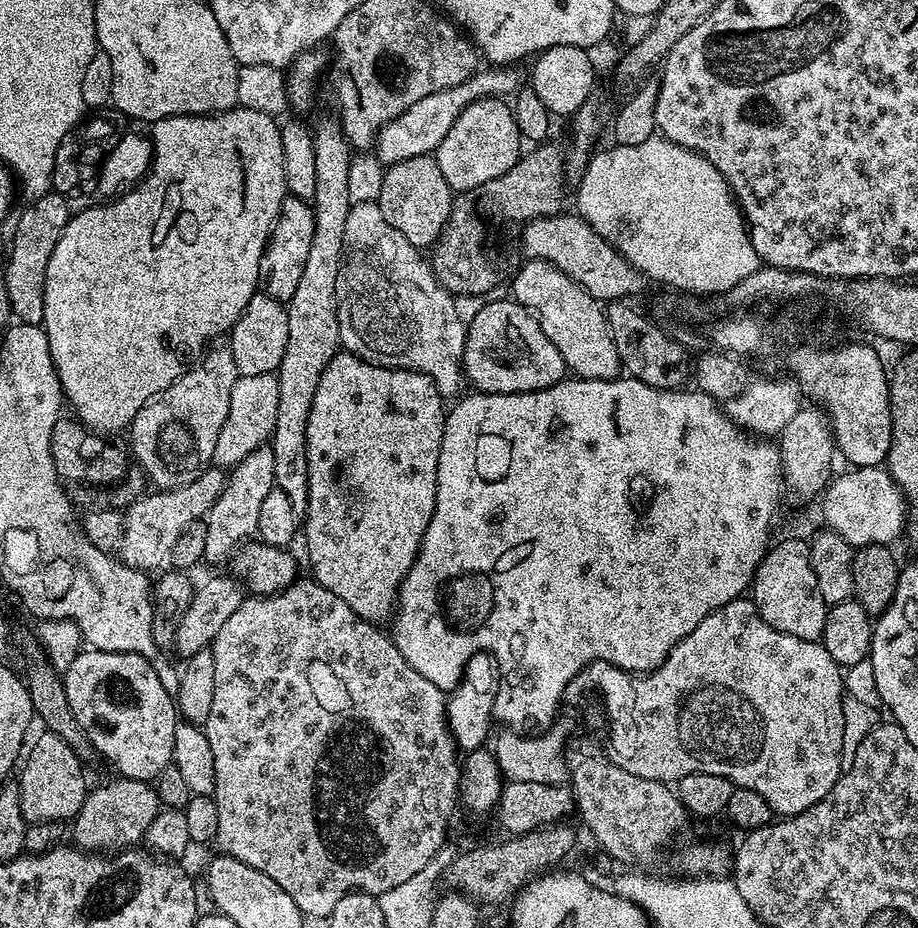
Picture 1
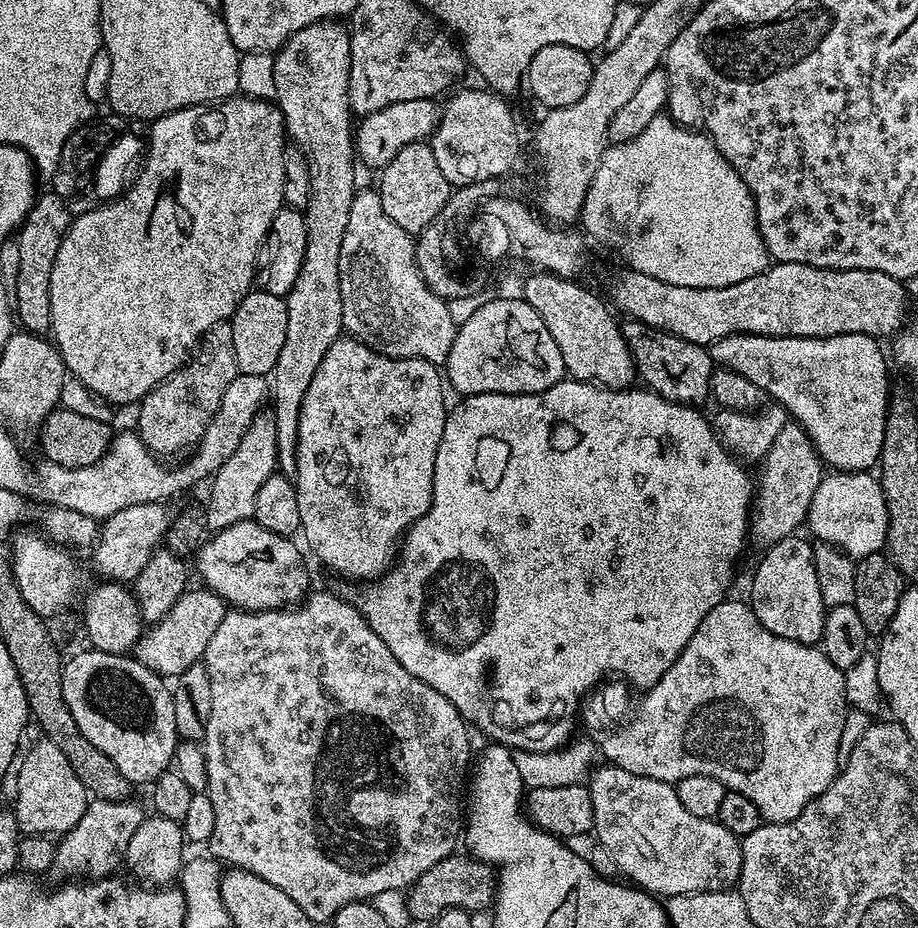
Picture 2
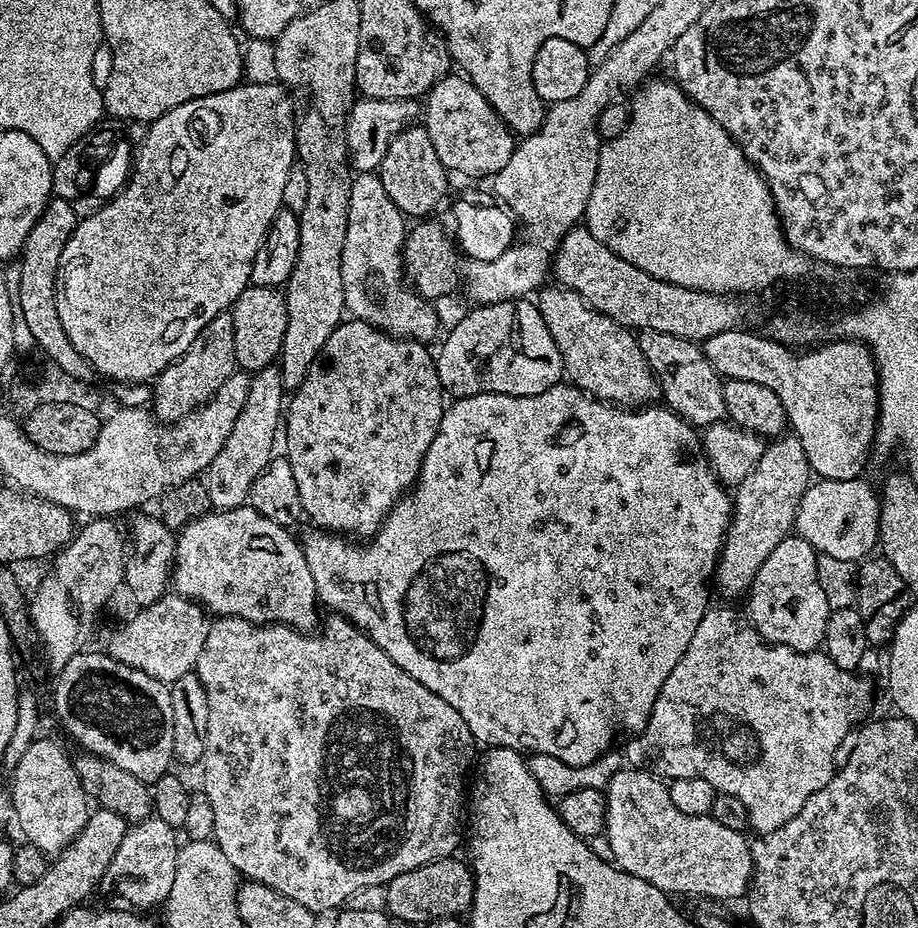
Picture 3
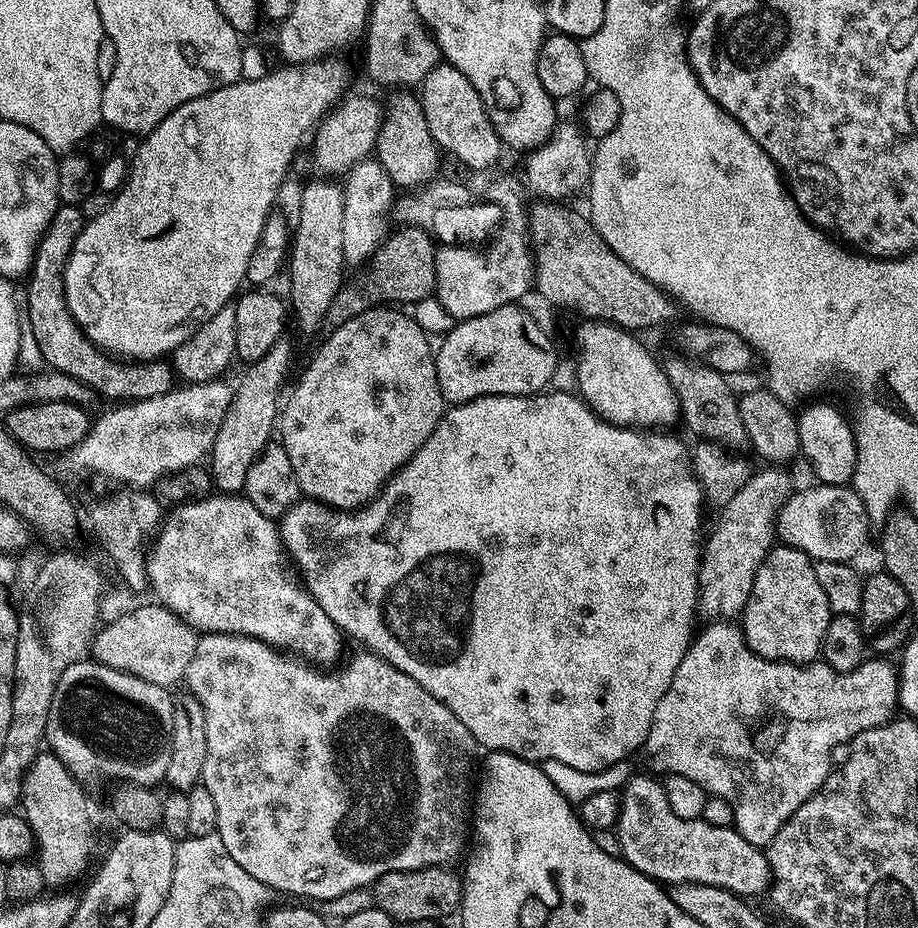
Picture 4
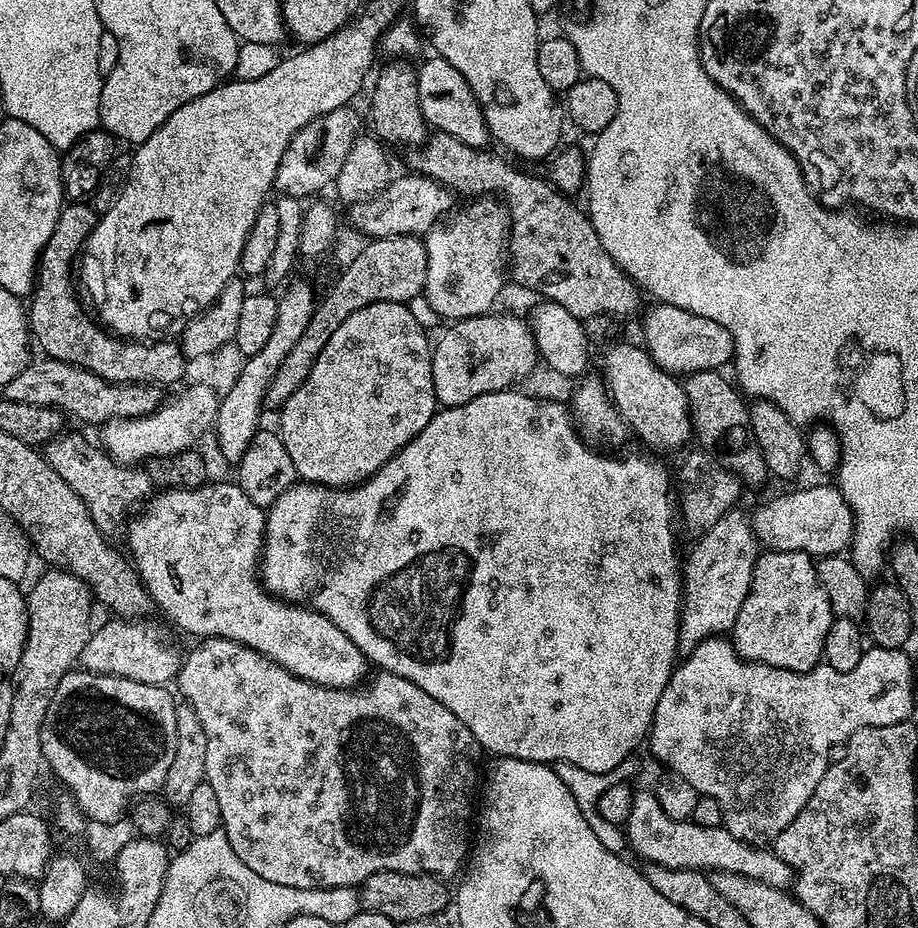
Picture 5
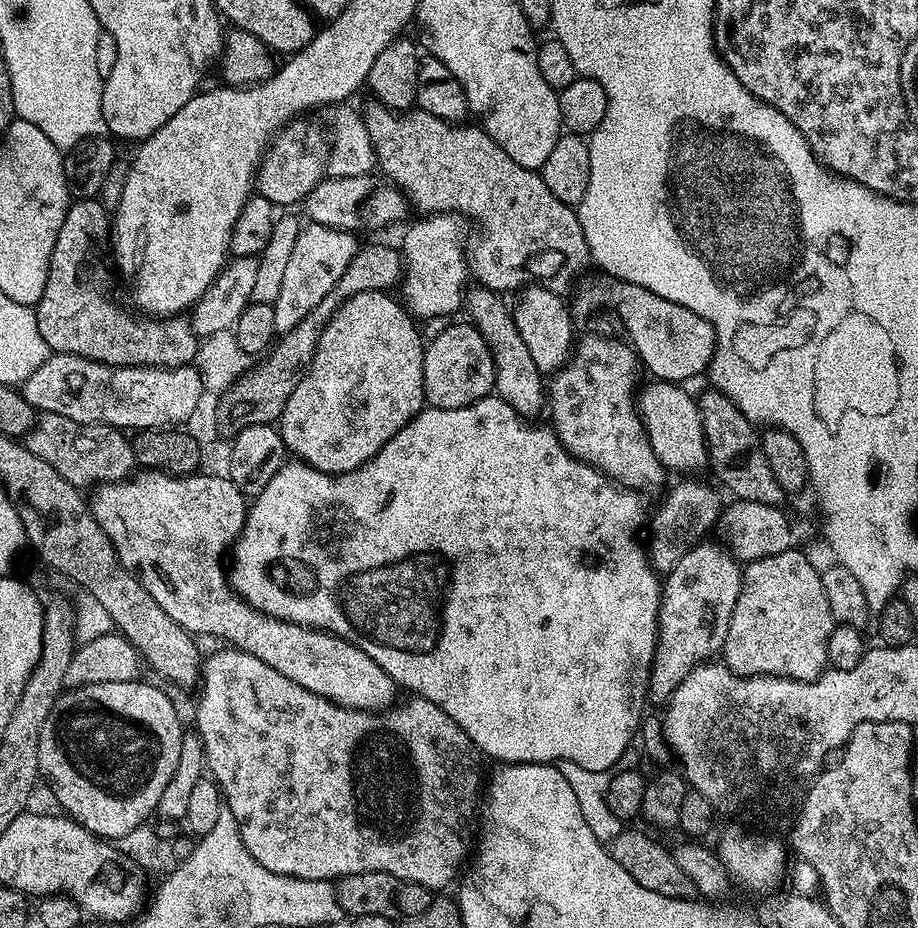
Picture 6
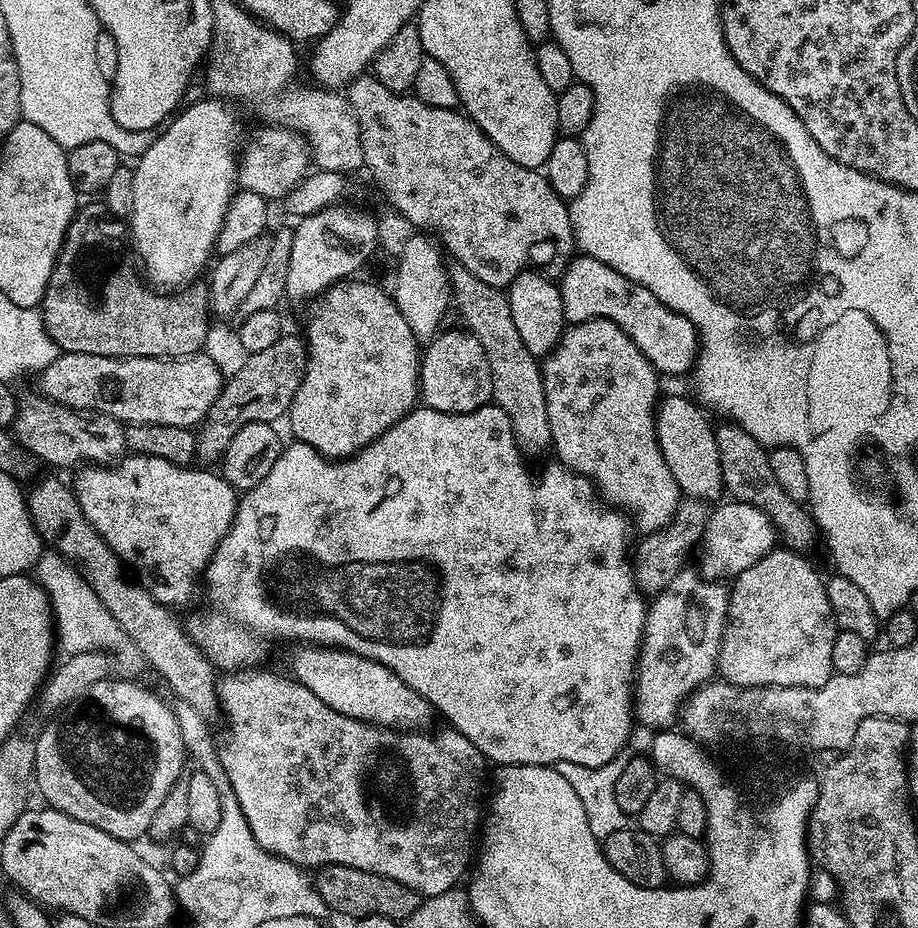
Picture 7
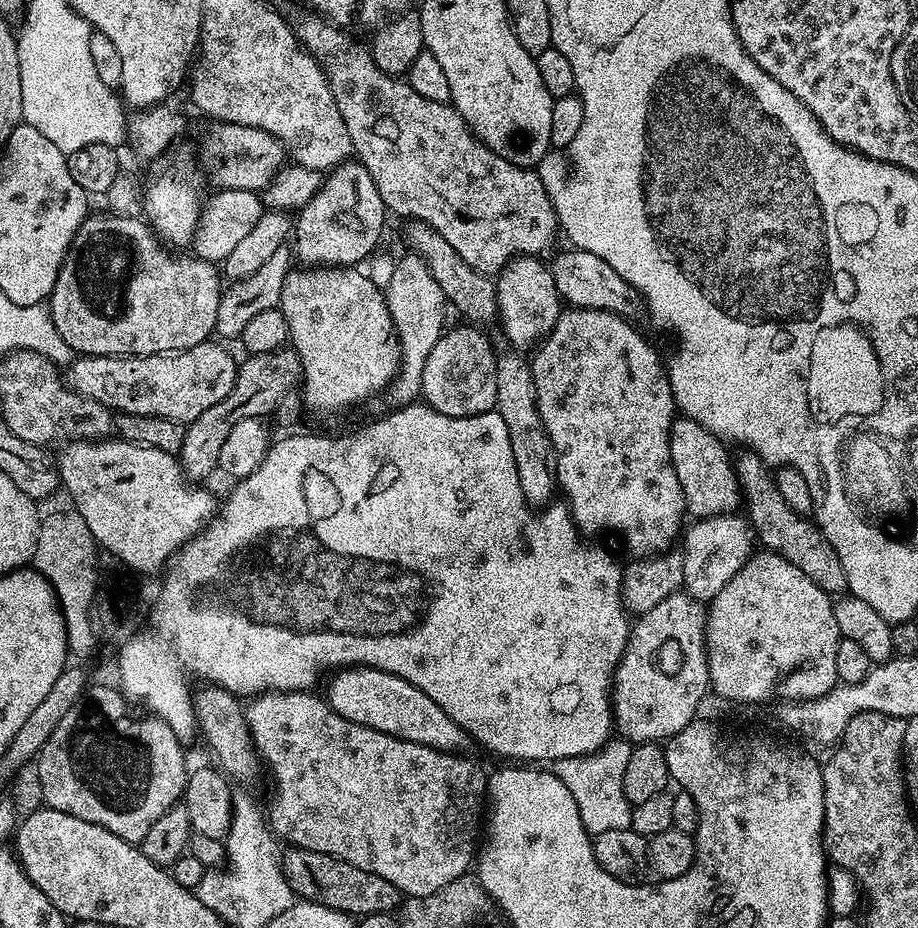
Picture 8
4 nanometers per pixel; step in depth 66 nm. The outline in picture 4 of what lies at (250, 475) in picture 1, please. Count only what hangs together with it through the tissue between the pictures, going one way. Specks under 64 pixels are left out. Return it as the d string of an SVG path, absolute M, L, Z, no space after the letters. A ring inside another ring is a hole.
M282 338L274 342L274 346L270 346L270 350L266 350L262 358L243 369L244 377L241 378L240 385L235 385L232 393L232 405L222 418L218 434L212 439L210 471L212 483L221 493L243 493L250 466L254 466L256 459L264 453L273 439L274 429L278 424L278 409L281 407L282 393L285 391L284 379L288 376L288 367L291 364L292 344L288 338Z

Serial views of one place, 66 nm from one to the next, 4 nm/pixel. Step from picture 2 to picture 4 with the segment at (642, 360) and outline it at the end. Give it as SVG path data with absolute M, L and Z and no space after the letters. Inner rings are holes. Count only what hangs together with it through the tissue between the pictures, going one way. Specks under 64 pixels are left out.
M684 354L677 355L670 357L669 360L665 359L663 365L666 378L670 378L670 386L676 391L676 397L680 403L680 420L688 423L689 430L697 432L697 437L712 440L729 450L747 449L749 447L748 431L746 426L742 426L742 414L738 414L738 396L737 393L732 393L732 388L728 385L729 377L709 365L700 363L697 359L691 359Z

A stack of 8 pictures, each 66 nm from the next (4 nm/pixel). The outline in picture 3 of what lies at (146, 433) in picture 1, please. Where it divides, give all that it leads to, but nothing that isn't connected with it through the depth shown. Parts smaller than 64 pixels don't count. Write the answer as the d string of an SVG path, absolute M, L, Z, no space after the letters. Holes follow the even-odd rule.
M231 315L214 318L190 342L187 350L166 370L162 370L154 381L154 395L150 401L157 420L170 425L195 412L216 393L218 386L237 372L234 358L234 322Z

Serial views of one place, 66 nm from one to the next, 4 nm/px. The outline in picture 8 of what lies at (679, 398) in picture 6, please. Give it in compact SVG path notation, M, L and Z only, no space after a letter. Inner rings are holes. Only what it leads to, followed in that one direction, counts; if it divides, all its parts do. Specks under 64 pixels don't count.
M681 415L672 421L670 458L674 462L674 474L678 474L678 482L682 486L685 509L693 517L717 516L736 512L741 507L742 493L736 480L736 470L730 452L728 456L724 448L727 448L725 441L707 432L688 416Z

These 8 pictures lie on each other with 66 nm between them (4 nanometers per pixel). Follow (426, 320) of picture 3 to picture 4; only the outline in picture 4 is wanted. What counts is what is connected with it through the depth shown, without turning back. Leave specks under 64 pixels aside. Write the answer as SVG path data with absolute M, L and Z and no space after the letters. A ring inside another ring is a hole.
M375 158L360 160L348 169L342 180L344 189L344 217L342 218L342 250L345 265L367 265L376 249L389 235L388 216L394 212L394 185L390 174Z

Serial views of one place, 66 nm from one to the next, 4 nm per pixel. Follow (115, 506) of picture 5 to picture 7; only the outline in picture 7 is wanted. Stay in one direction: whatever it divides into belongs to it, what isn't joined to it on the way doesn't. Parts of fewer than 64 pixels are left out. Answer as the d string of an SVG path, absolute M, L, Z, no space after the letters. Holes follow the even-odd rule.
M43 394L37 395L37 397L37 400L21 399L19 401L14 425L14 439L20 447L28 451L29 456L35 458L39 463L41 460L42 463L53 464L56 468L73 467L72 469L83 464L88 466L108 466L125 455L125 425L121 424L113 416L89 414L83 410L67 408L58 402L49 400Z

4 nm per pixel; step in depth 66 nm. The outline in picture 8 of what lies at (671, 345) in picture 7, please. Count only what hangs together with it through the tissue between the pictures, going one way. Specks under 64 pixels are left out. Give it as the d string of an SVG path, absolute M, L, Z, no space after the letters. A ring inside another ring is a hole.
M565 248L549 263L557 292L561 299L571 307L582 309L602 309L616 313L624 319L635 319L643 311L643 300L640 292L632 286L608 262L591 254L590 251Z

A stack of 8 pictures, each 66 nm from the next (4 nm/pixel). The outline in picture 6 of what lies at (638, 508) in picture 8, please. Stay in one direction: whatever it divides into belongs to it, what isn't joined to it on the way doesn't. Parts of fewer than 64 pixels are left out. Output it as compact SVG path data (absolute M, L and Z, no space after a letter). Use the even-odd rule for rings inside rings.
M581 335L575 341L571 359L551 377L550 412L552 408L552 421L550 424L562 442L562 446L574 458L584 460L597 472L603 472L604 475L615 480L621 488L643 490L648 493L665 487L666 469L664 463L654 454L654 446L650 446L650 438L646 434L638 411L640 374L642 375L641 360L630 343L615 340L612 336L582 337Z

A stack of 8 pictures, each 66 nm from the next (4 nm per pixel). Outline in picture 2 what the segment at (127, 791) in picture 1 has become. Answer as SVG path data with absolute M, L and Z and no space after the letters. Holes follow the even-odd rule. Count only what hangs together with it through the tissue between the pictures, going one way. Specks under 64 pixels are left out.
M132 798L120 801L106 801L93 799L88 805L86 814L78 818L78 826L74 826L69 832L63 833L59 837L54 862L52 863L51 875L57 876L57 881L64 882L69 878L91 878L92 880L103 880L111 877L116 867L124 864L126 846L130 846L130 838L134 838L134 830L146 818L146 808L140 804L135 804Z

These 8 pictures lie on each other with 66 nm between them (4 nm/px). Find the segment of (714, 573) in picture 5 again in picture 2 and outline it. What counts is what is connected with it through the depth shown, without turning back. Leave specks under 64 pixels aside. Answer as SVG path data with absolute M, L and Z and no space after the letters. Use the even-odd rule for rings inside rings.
M795 422L782 426L759 468L760 480L758 476L754 484L754 507L750 512L750 540L771 546L793 535L799 529L796 527L807 521L810 502L814 502L814 490L818 490L824 479L826 468L803 426Z

